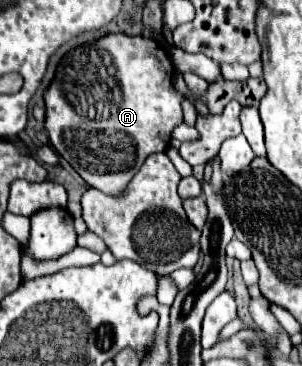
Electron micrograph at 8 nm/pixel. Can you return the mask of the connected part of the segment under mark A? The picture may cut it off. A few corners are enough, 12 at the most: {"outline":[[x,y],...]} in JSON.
{"outline":[[111,32],[65,54],[45,132],[121,196],[183,122],[173,64]]}

